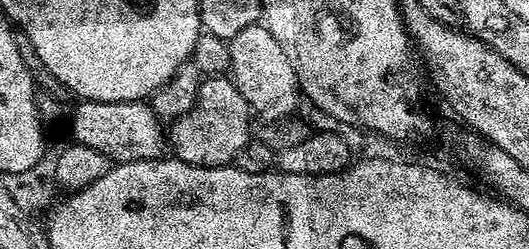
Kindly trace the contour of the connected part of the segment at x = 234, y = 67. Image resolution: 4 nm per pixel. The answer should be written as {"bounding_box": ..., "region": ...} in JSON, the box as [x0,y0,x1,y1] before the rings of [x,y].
{"bounding_box":[228,25,303,123],"region":[[[254,25],[235,33],[233,39],[228,40],[229,45],[229,70],[228,74],[233,80],[233,84],[243,93],[243,101],[247,101],[250,112],[261,119],[266,119],[269,123],[277,123],[280,119],[285,119],[288,115],[293,115],[297,111],[297,102],[302,102],[303,96],[300,87],[297,86],[295,69],[291,69],[291,60],[283,53],[279,41],[271,37],[271,33],[264,25]]]}

